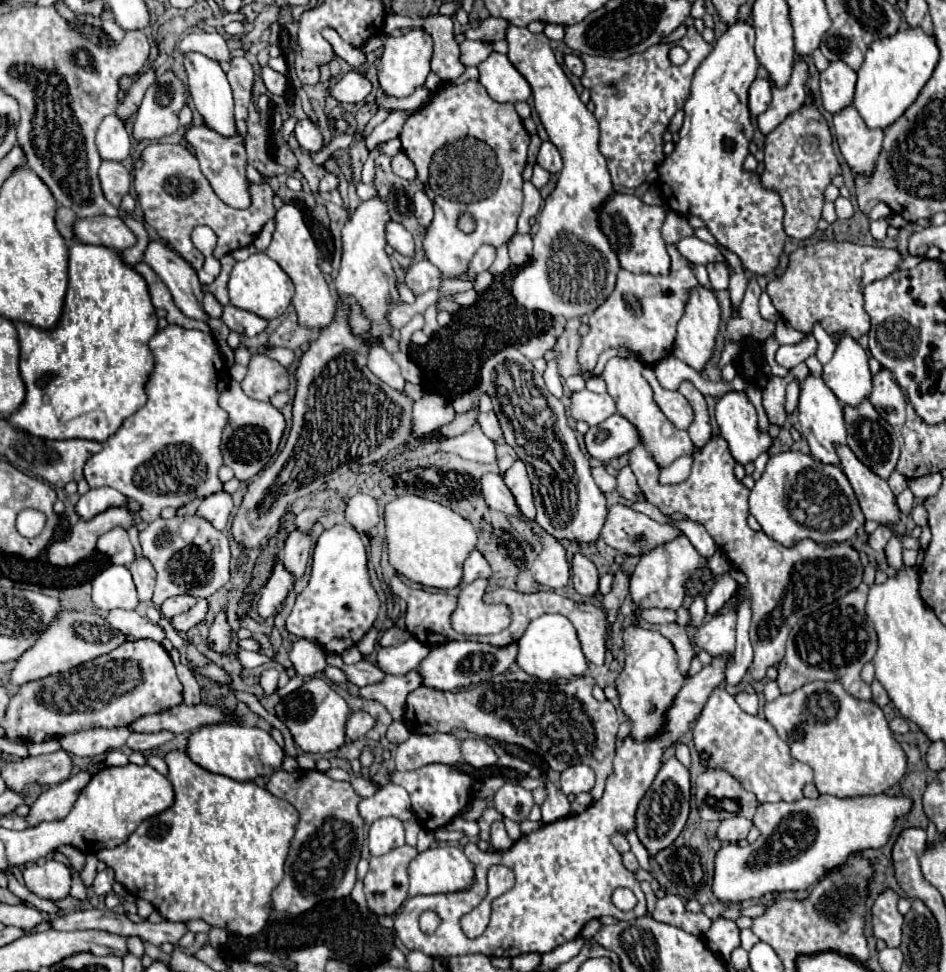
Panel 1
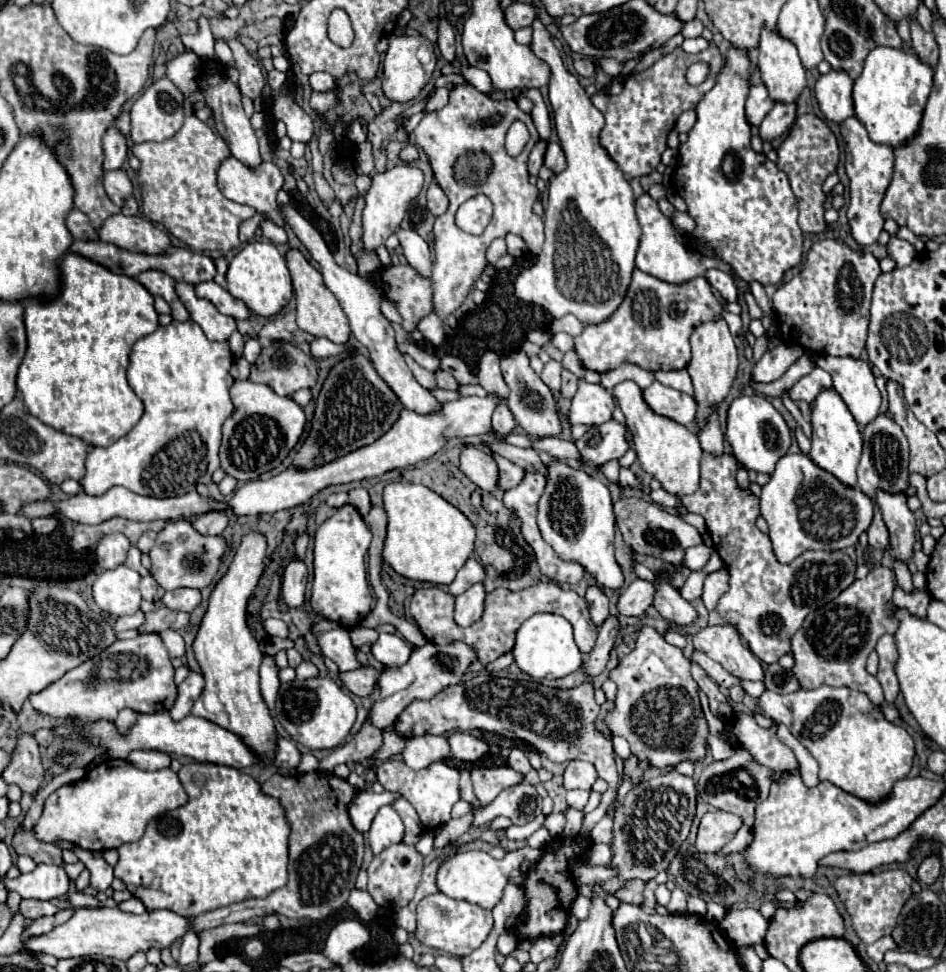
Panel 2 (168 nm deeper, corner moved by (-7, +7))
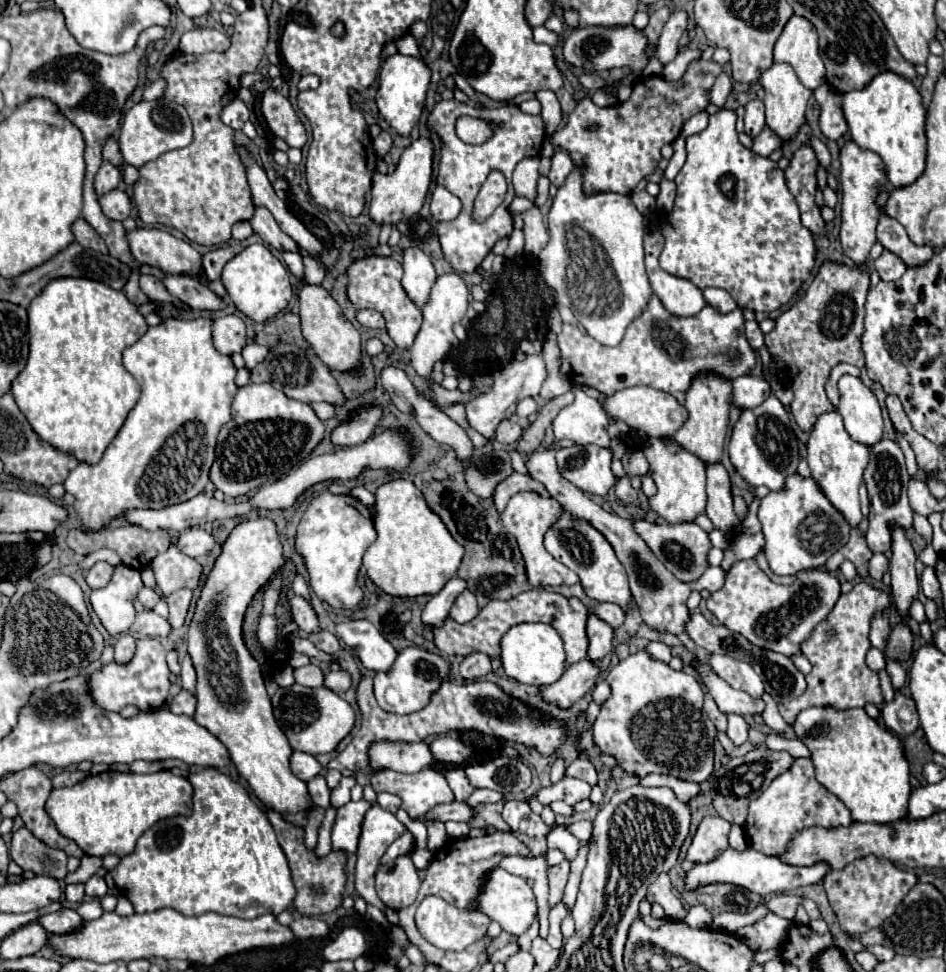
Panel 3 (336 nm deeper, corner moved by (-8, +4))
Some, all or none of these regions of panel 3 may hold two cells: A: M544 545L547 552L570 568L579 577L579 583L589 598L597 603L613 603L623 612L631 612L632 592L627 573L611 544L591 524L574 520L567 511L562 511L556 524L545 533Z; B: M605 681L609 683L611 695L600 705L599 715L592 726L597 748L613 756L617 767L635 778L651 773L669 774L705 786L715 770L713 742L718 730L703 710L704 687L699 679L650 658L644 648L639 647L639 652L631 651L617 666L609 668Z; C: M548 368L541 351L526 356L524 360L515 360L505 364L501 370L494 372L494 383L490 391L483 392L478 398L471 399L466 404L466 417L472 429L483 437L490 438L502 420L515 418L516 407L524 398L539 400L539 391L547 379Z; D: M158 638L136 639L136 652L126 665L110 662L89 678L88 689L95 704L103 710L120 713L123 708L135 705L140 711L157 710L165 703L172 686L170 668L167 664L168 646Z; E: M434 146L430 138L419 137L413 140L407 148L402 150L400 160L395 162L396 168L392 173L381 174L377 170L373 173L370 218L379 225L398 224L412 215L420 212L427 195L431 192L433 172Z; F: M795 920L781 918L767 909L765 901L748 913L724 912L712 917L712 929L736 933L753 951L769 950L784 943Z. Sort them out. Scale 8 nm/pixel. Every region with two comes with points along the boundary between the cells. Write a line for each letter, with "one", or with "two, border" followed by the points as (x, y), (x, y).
A: one
B: one
C: one
D: one
E: one
F: two, border (769, 912), (755, 923), (741, 927), (736, 933)

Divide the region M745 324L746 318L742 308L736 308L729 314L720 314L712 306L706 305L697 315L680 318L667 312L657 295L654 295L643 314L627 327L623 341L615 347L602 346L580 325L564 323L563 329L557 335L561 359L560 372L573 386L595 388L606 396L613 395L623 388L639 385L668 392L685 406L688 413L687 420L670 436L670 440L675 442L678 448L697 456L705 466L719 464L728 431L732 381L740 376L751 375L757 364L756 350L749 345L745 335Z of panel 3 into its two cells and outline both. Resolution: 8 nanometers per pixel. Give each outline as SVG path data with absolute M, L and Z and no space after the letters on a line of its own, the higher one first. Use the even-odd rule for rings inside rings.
M654 295L643 314L627 327L623 341L615 347L602 346L580 325L564 323L557 335L560 372L573 386L595 388L606 396L642 385L668 392L684 405L692 380L701 374L717 374L730 381L752 374L757 354L747 341L745 324L742 308L720 314L706 305L697 315L680 318L667 312Z
M701 374L692 380L691 387L686 392L684 406L688 418L683 426L670 436L670 440L687 452L694 454L705 464L721 463L724 451L725 435L728 431L729 410L731 404L732 381L721 378L717 374Z

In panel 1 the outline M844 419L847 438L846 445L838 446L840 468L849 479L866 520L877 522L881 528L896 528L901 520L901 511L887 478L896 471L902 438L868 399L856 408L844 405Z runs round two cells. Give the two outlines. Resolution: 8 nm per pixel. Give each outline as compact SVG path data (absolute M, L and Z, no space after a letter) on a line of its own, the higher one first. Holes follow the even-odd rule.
M868 399L856 408L844 405L844 419L847 429L846 445L851 448L852 454L877 476L891 477L900 458L901 436L883 419Z
M847 445L838 446L840 468L849 479L866 520L873 520L881 528L896 528L901 511L887 478L868 470Z

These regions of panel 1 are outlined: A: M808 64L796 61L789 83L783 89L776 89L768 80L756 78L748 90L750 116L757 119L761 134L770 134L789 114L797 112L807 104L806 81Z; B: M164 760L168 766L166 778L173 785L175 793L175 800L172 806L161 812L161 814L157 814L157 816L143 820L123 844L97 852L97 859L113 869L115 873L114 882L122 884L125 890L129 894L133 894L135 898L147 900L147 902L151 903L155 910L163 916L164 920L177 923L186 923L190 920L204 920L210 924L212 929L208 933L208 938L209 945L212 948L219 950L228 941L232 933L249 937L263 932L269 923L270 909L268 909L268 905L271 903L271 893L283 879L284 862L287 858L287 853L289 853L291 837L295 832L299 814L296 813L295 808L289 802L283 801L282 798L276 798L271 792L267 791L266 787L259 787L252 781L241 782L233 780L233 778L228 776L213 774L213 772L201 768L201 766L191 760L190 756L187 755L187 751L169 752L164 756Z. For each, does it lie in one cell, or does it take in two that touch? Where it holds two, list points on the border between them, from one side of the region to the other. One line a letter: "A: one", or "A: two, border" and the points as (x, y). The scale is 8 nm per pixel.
A: two, border (772, 86), (771, 100), (757, 118)
B: one

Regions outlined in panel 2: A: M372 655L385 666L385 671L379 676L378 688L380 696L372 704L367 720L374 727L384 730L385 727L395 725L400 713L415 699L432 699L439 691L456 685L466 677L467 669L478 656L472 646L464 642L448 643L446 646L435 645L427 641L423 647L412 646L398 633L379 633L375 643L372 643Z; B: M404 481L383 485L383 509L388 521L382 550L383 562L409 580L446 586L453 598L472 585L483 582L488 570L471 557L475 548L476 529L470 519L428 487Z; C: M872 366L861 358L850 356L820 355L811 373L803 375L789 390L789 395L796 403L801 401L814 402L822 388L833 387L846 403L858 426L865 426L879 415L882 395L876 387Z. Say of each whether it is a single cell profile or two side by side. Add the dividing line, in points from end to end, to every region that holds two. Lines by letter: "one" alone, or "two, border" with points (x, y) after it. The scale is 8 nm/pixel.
A: two, border (414, 648), (407, 660), (400, 666), (387, 666), (385, 668)
B: two, border (470, 555), (457, 571), (447, 588)
C: two, border (815, 366), (820, 366), (828, 373), (833, 386)

